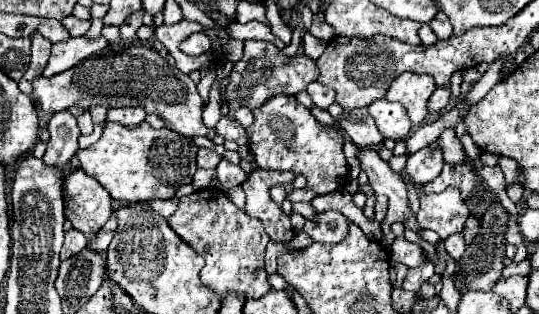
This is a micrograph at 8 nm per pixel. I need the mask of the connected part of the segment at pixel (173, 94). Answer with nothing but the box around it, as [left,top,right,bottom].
[33,46,215,136]

